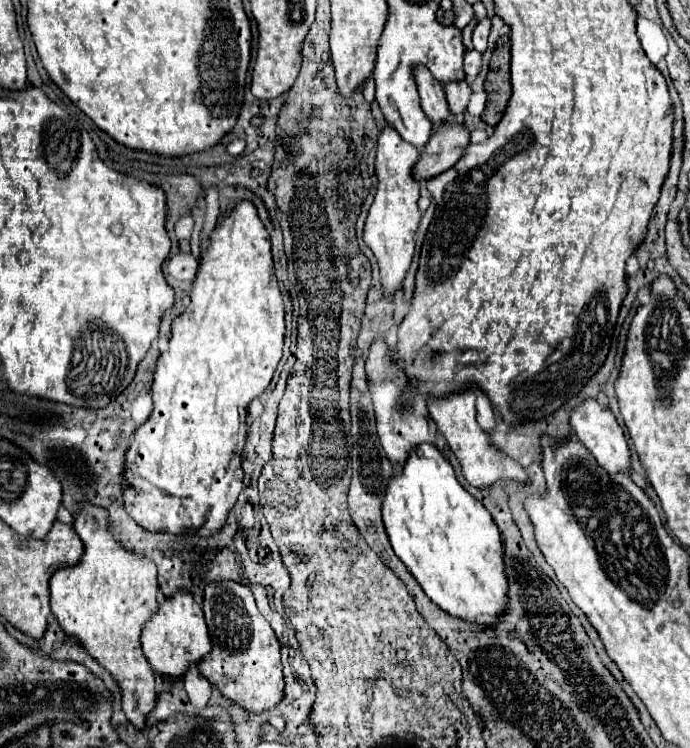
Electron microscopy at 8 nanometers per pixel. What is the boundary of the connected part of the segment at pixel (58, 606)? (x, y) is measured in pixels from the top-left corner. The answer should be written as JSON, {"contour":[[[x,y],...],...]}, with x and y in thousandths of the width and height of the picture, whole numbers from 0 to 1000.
{"contour":[[[125,675],[116,680],[116,689],[107,694],[110,713],[116,715],[122,726],[122,742],[113,755],[84,761],[72,777],[72,814],[75,822],[81,825],[87,841],[104,852],[125,873],[145,886],[165,910],[174,918],[177,926],[177,951],[183,961],[200,975],[209,977],[212,972],[212,959],[226,943],[226,921],[223,921],[223,900],[214,892],[214,884],[209,881],[206,865],[203,865],[203,846],[209,833],[229,817],[229,777],[226,777],[226,755],[203,742],[186,739],[177,734],[159,715],[157,705],[157,683],[145,678]]]}

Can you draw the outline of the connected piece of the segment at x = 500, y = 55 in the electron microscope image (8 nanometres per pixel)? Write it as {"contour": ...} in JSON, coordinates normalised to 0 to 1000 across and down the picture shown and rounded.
{"contour":[[[728,47],[719,55],[719,66],[710,79],[710,95],[704,103],[704,124],[707,124],[707,138],[699,151],[699,162],[707,167],[719,167],[730,146],[736,140],[742,114],[739,114],[739,52],[736,47]]]}

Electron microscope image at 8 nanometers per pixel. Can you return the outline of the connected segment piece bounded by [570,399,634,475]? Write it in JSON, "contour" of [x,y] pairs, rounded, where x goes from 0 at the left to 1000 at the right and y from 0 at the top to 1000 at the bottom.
{"contour":[[[852,533],[846,536],[835,549],[829,549],[826,555],[826,568],[835,576],[838,587],[846,592],[846,598],[861,608],[864,619],[878,627],[887,635],[904,632],[904,635],[916,635],[916,622],[913,622],[913,600],[910,600],[910,590],[904,584],[901,571],[896,568],[893,557],[887,555],[884,547],[875,547],[867,541],[867,536]]]}

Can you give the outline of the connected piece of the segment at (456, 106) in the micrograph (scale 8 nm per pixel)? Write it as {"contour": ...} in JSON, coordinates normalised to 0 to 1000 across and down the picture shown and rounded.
{"contour":[[[658,108],[658,111],[649,111],[643,116],[643,122],[646,122],[646,132],[649,132],[655,154],[670,154],[675,148],[678,132],[684,127],[684,119],[678,116],[678,111],[675,108]]]}

